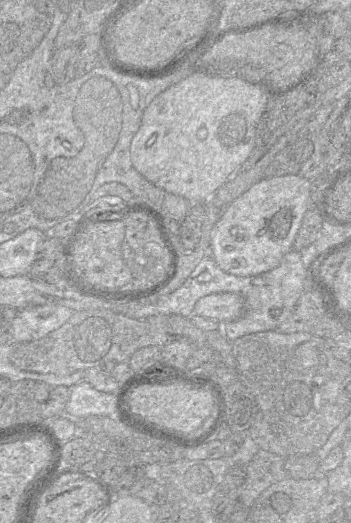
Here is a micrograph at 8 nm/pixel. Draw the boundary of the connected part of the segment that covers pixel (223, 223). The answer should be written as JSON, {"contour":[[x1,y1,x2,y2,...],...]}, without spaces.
{"contour":[[283,175,262,178,258,182,254,183,247,191,241,194,233,202,231,202,226,207,222,217,213,226,210,235,210,256,223,271,237,276,255,276,274,269,279,265,284,255,293,248,293,241,301,227,303,217,308,210,309,195,310,180,304,177,298,175]]}

